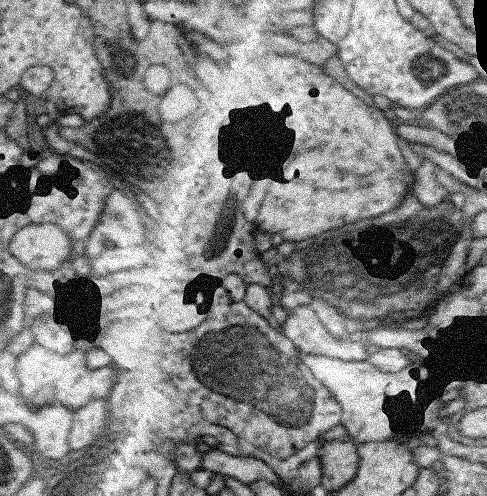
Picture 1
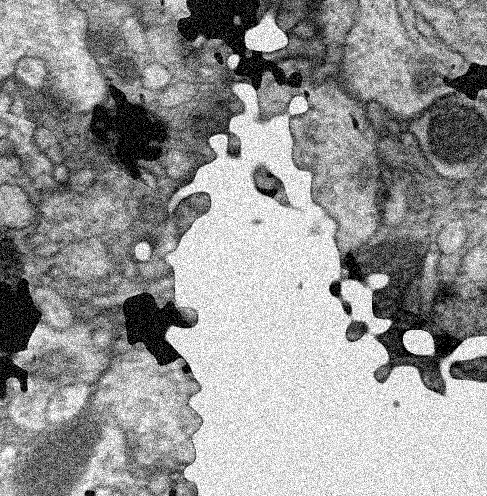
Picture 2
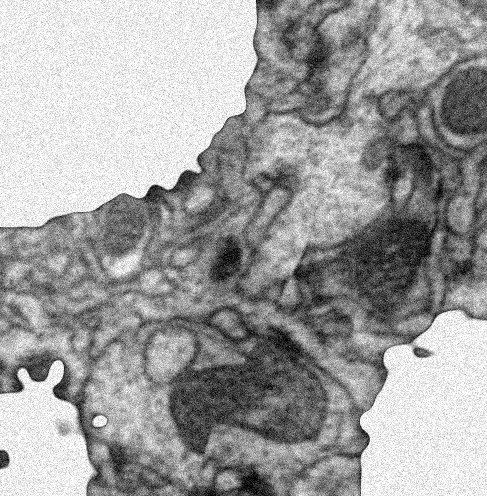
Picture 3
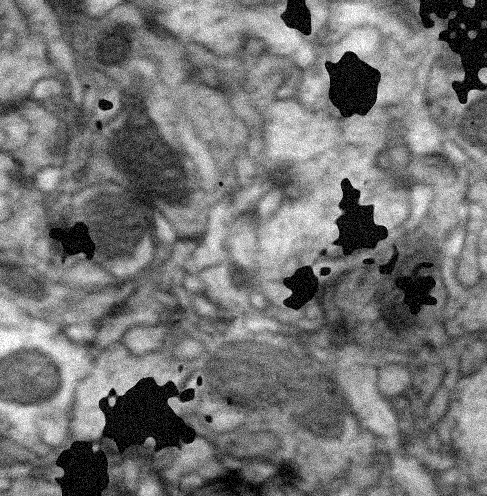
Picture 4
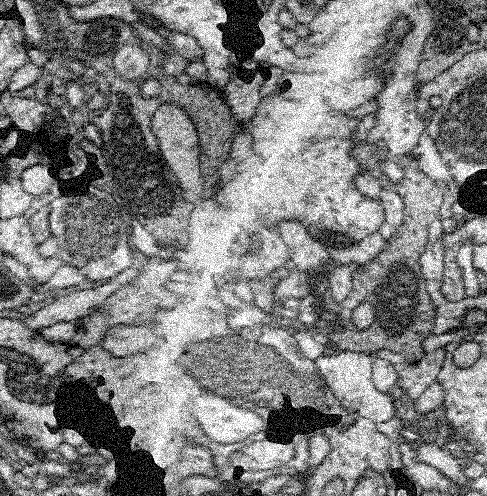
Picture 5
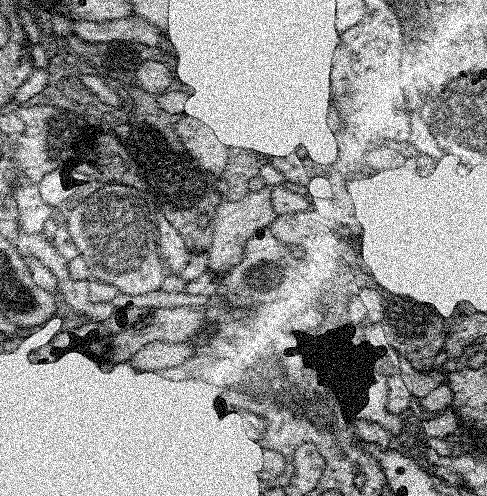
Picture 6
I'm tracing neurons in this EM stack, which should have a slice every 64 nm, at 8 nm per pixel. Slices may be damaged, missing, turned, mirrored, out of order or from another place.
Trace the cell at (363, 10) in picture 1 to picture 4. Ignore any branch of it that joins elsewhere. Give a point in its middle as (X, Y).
(395, 78)

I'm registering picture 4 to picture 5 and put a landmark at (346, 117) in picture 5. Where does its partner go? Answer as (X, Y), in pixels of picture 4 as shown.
(368, 123)

